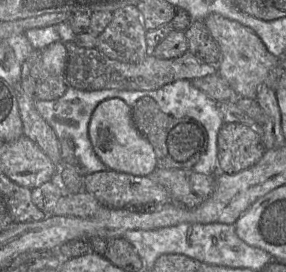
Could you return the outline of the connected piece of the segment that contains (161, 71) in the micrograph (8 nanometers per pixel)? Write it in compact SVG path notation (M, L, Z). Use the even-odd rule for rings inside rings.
M74 42L66 43L68 62L65 79L69 87L82 91L117 89L129 91L156 90L177 80L192 80L217 72L217 66L199 61L190 52L172 59L160 59L152 52L139 63L130 64L111 59L98 49L83 48Z

